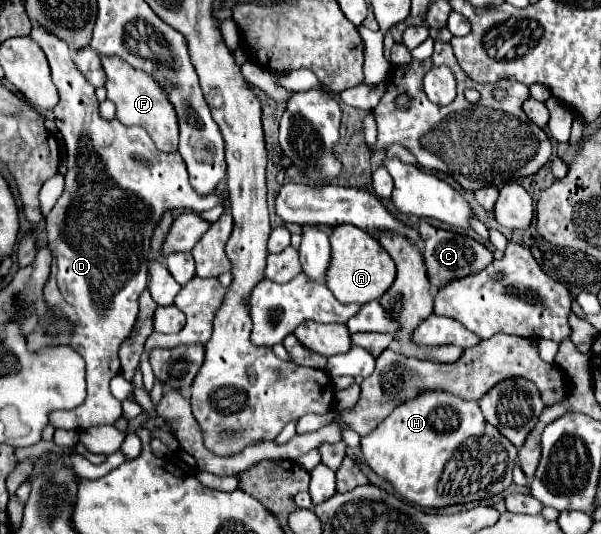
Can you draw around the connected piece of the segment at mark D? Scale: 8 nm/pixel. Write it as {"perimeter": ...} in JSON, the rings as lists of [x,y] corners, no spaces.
{"perimeter":[[[38,24],[32,26],[30,36],[44,50],[52,68],[52,80],[60,92],[60,102],[54,108],[54,118],[60,134],[64,136],[68,152],[64,194],[58,198],[56,206],[46,216],[48,246],[52,251],[51,273],[46,283],[46,302],[52,306],[52,310],[56,310],[56,314],[70,320],[74,324],[74,330],[52,336],[46,334],[43,327],[38,324],[36,330],[27,337],[27,347],[29,351],[36,352],[48,345],[68,345],[86,360],[86,400],[74,410],[56,410],[50,416],[50,424],[54,428],[86,430],[92,426],[114,424],[122,416],[120,402],[110,394],[110,380],[120,372],[118,348],[130,334],[138,316],[138,296],[142,294],[148,282],[150,240],[156,224],[168,210],[190,208],[194,212],[206,212],[222,204],[224,198],[216,192],[208,196],[198,196],[198,192],[190,186],[182,156],[178,152],[160,152],[144,128],[130,128],[120,124],[118,120],[104,120],[98,112],[100,102],[96,100],[94,88],[76,68],[72,52],[68,44],[64,44],[64,40],[52,36],[50,32],[44,32],[44,28],[40,28]]]}

